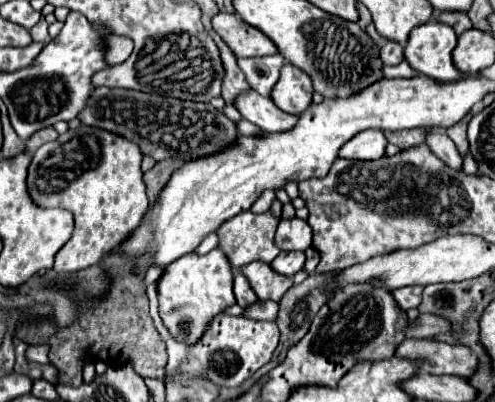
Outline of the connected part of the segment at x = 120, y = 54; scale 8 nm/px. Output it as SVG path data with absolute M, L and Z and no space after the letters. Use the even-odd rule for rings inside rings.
M111 36L111 38L103 40L103 46L105 46L105 62L107 62L107 66L121 64L133 52L133 42L129 38L125 38L125 36Z

